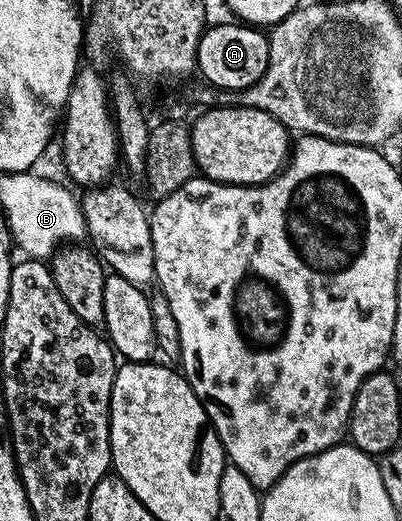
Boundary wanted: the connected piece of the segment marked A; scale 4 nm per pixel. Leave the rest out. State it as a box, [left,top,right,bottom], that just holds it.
[197,22,271,91]

